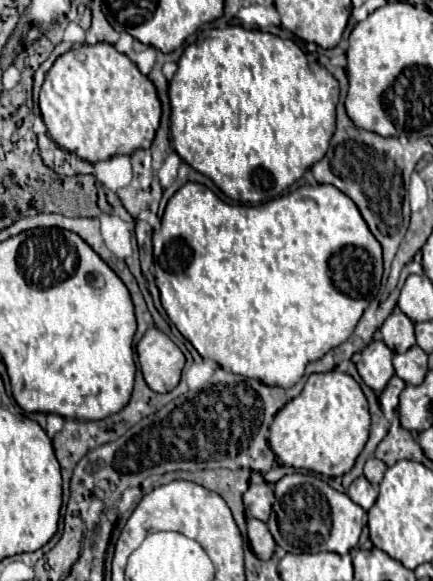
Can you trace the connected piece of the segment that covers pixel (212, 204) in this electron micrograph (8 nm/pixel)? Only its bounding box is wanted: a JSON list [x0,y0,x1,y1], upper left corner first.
[154,182,382,388]

